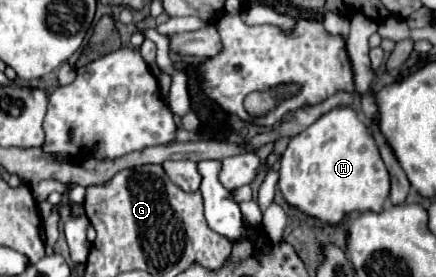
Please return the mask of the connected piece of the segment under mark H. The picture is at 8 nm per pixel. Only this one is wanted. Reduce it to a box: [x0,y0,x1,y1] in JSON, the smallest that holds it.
[279,107,389,225]

